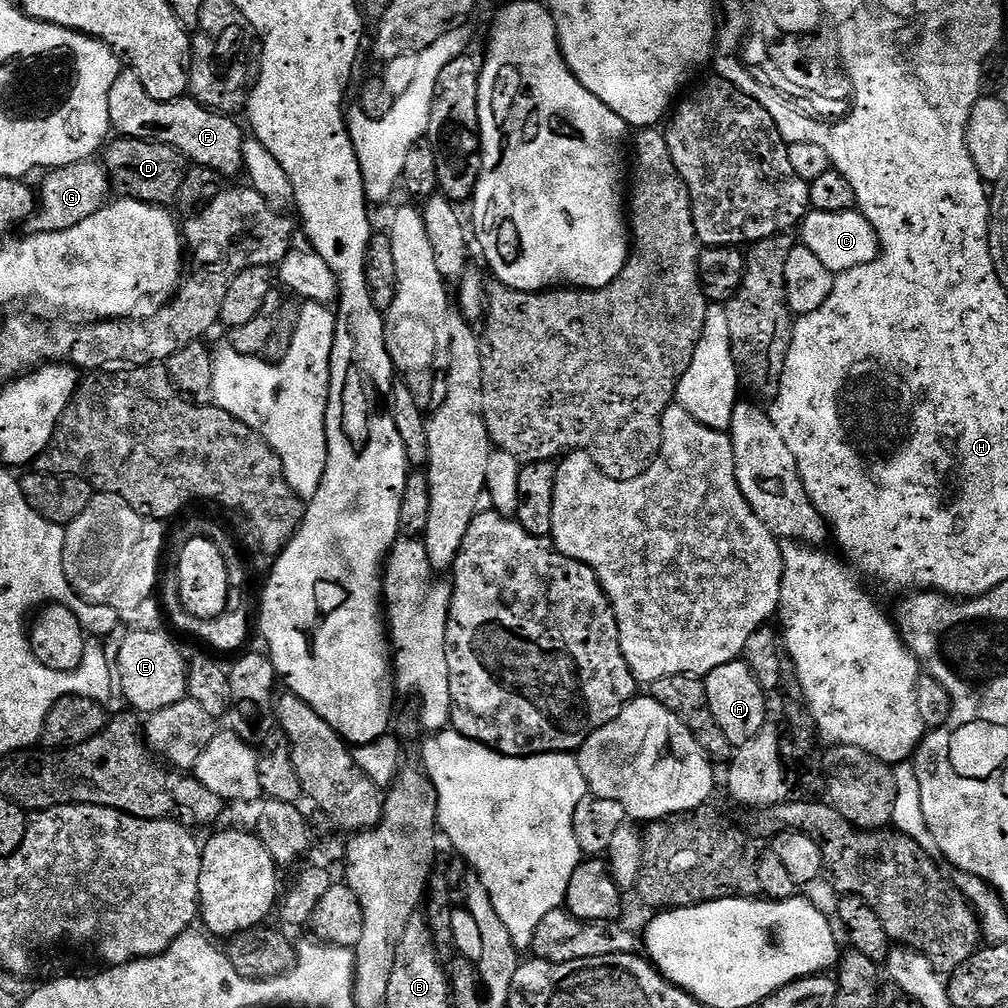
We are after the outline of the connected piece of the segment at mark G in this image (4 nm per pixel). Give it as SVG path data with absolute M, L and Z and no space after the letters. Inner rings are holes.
M92 158L80 160L65 168L53 168L45 176L48 177L41 182L40 188L38 184L38 207L30 220L31 231L36 234L70 230L70 226L78 226L78 222L86 222L90 214L94 214L109 203L108 192L113 191L107 168L103 163Z

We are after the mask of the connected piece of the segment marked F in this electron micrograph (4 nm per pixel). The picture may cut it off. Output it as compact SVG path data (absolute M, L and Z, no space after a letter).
M121 70L118 78L114 80L114 86L110 88L110 122L121 137L129 140L152 140L155 144L169 144L171 148L178 149L184 155L185 161L202 168L213 168L225 178L238 174L240 176L244 167L243 144L246 132L244 133L232 120L235 119L231 115L203 108L199 102L191 98L158 102L150 98L150 94L146 94L146 86L142 86L140 79L130 70Z

